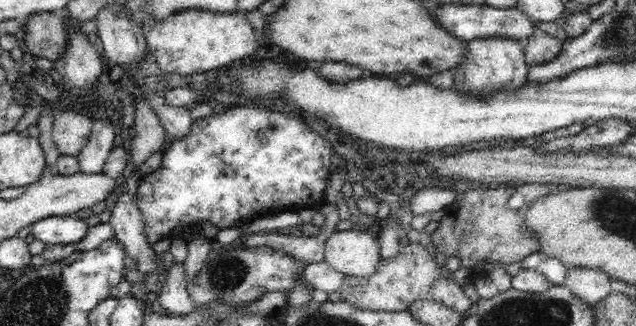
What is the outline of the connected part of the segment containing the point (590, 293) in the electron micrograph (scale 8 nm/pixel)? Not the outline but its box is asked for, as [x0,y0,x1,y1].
[564,267,611,305]

